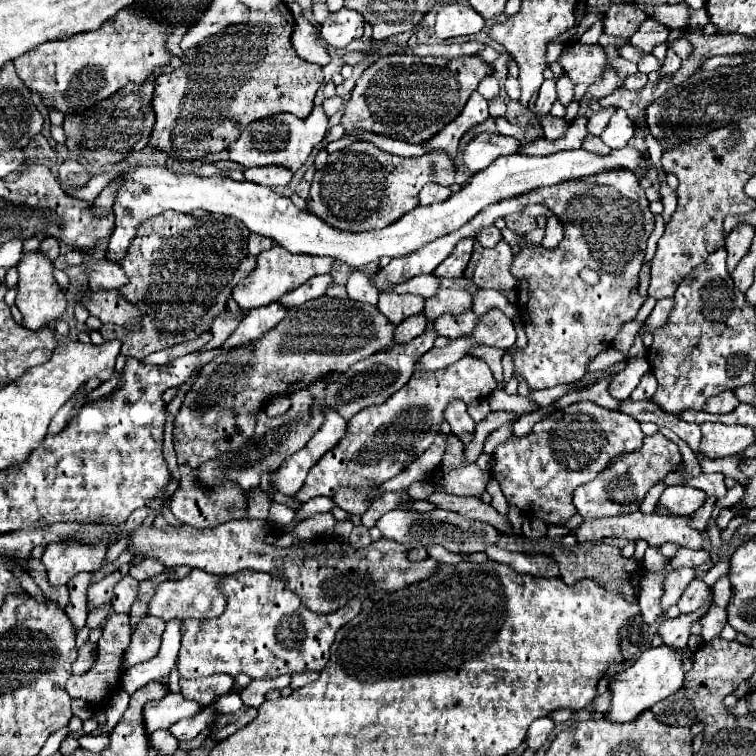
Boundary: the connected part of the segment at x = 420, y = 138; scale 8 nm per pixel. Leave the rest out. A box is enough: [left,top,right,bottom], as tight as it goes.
[344,55,492,143]

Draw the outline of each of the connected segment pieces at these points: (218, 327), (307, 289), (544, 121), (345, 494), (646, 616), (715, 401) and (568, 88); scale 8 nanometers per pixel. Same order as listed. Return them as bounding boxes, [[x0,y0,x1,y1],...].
[[204,311,244,351],[280,275,332,309],[539,114,569,140],[332,487,370,515],[638,571,664,625],[704,389,740,413],[556,75,574,105]]

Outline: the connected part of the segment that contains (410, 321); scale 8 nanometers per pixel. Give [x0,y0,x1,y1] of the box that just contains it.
[394,311,428,343]

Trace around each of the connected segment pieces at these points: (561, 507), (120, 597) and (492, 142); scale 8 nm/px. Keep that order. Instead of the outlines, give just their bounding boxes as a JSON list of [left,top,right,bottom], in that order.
[[492,401,644,525],[112,575,138,613],[462,133,520,177]]

